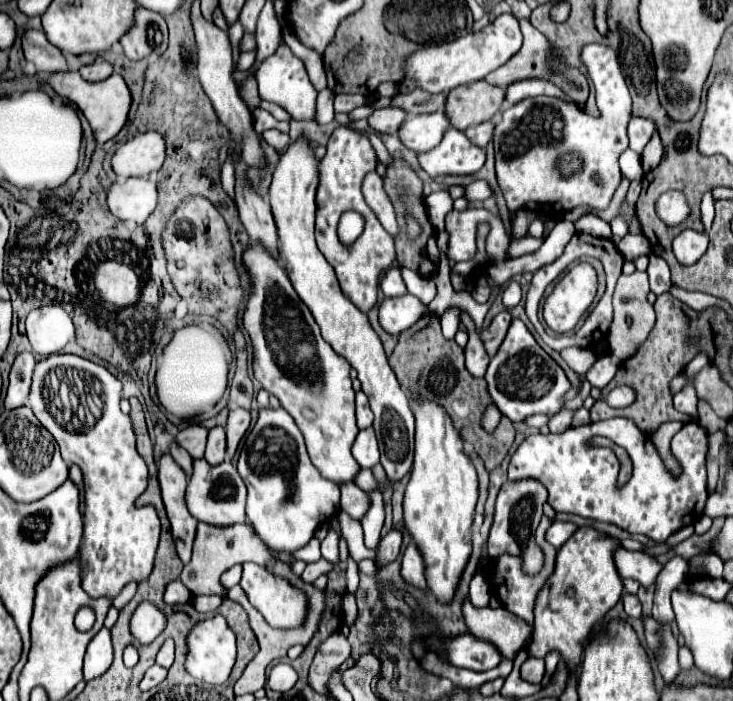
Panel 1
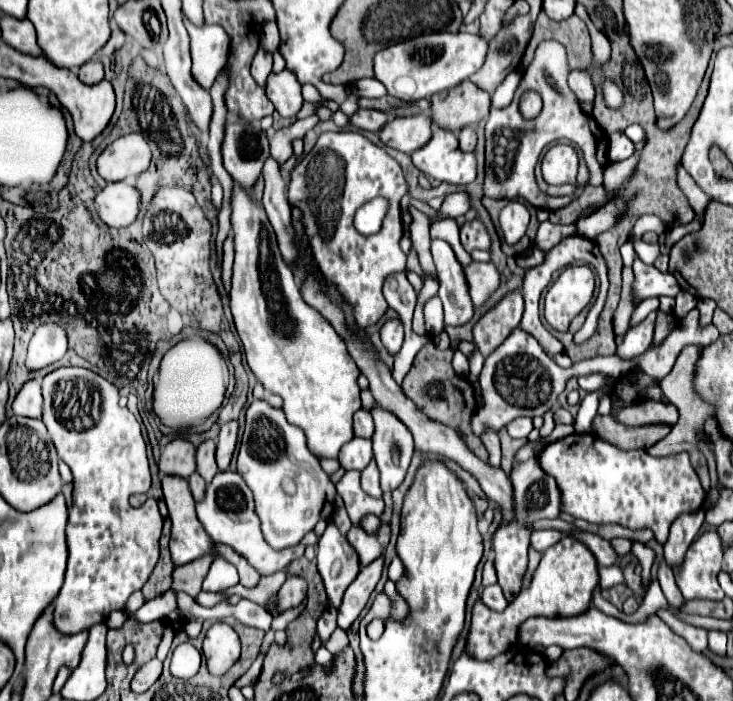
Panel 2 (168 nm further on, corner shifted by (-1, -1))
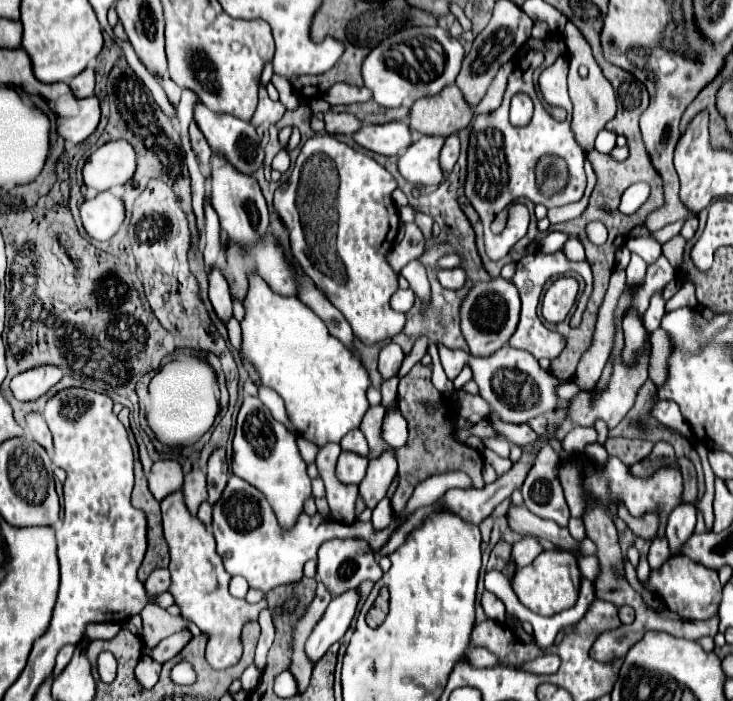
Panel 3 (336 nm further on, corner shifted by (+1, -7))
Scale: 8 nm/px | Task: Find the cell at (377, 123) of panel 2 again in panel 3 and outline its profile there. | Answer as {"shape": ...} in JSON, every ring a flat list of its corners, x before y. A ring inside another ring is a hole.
{"shape":[[326,112,324,114,324,130,328,134,354,134,360,126,358,120,354,120,354,116,346,116,346,114,334,114,334,112]]}

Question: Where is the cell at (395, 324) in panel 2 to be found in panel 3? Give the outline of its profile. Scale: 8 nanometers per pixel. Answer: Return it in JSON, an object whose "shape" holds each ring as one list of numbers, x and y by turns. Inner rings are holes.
{"shape":[[388,344,380,350,380,360,378,360,378,370,384,380,390,380,392,376,398,374,400,364,404,360,404,352,398,344]]}

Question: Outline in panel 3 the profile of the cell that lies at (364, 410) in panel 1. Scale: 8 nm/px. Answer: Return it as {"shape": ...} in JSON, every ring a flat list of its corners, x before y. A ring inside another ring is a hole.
{"shape":[[354,430,354,432,346,434,340,442,340,448,348,450,348,452,354,452,354,454,360,454,360,456,368,456,368,442,366,442,366,438,360,430]]}

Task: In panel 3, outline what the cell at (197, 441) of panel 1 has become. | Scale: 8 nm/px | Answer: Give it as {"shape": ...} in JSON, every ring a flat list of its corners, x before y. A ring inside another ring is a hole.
{"shape":[[158,460,152,464,152,470,148,474,148,488,152,496,160,502,168,494,180,490,182,480,184,480,184,474,176,460]]}

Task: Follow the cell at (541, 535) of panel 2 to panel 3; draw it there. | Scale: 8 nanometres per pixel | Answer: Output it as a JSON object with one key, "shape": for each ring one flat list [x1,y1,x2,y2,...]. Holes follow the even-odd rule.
{"shape":[[522,538,518,542,512,544,512,562,516,564,516,568,524,568,528,566,538,554,542,552,542,546,532,540,532,538]]}

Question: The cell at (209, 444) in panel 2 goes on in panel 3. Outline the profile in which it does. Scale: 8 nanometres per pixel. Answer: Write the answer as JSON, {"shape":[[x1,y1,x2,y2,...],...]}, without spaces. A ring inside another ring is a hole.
{"shape":[[194,468,190,474,184,476,182,492,184,492,186,508,190,510,192,516,196,516,198,506,206,500,206,474,200,472,198,468]]}

